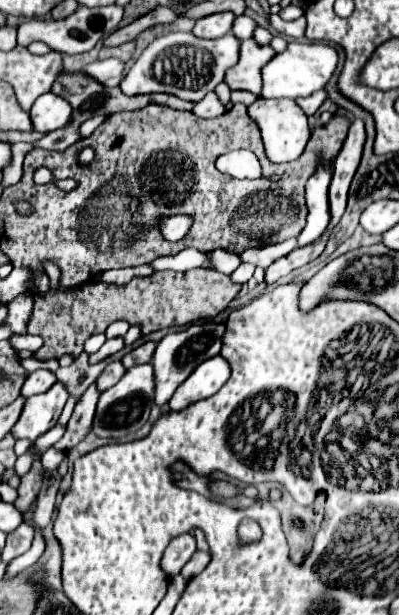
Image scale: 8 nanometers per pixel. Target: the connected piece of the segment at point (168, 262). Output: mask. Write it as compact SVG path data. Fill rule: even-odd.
M188 248L188 250L182 250L178 252L176 256L160 256L156 260L150 262L150 268L152 270L188 270L188 268L196 268L196 266L210 266L208 264L208 256L206 252L198 252L194 248Z

